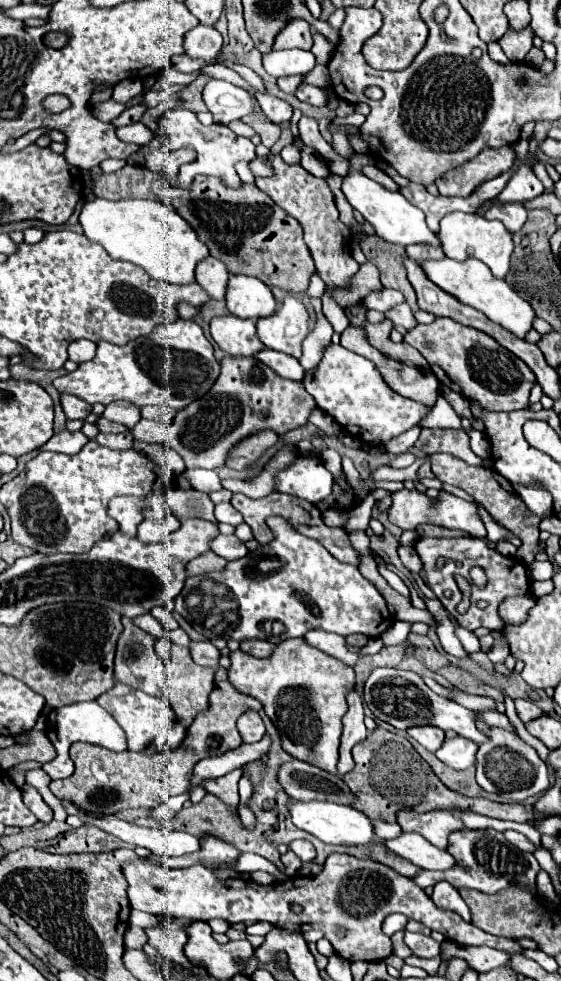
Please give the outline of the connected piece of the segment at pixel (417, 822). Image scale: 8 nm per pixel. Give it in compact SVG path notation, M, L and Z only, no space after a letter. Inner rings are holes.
M404 810L404 812L400 812L398 824L402 826L404 832L416 832L442 850L448 848L448 836L452 832L458 832L464 828L462 820L458 816L454 816L452 812L416 814L412 810Z

